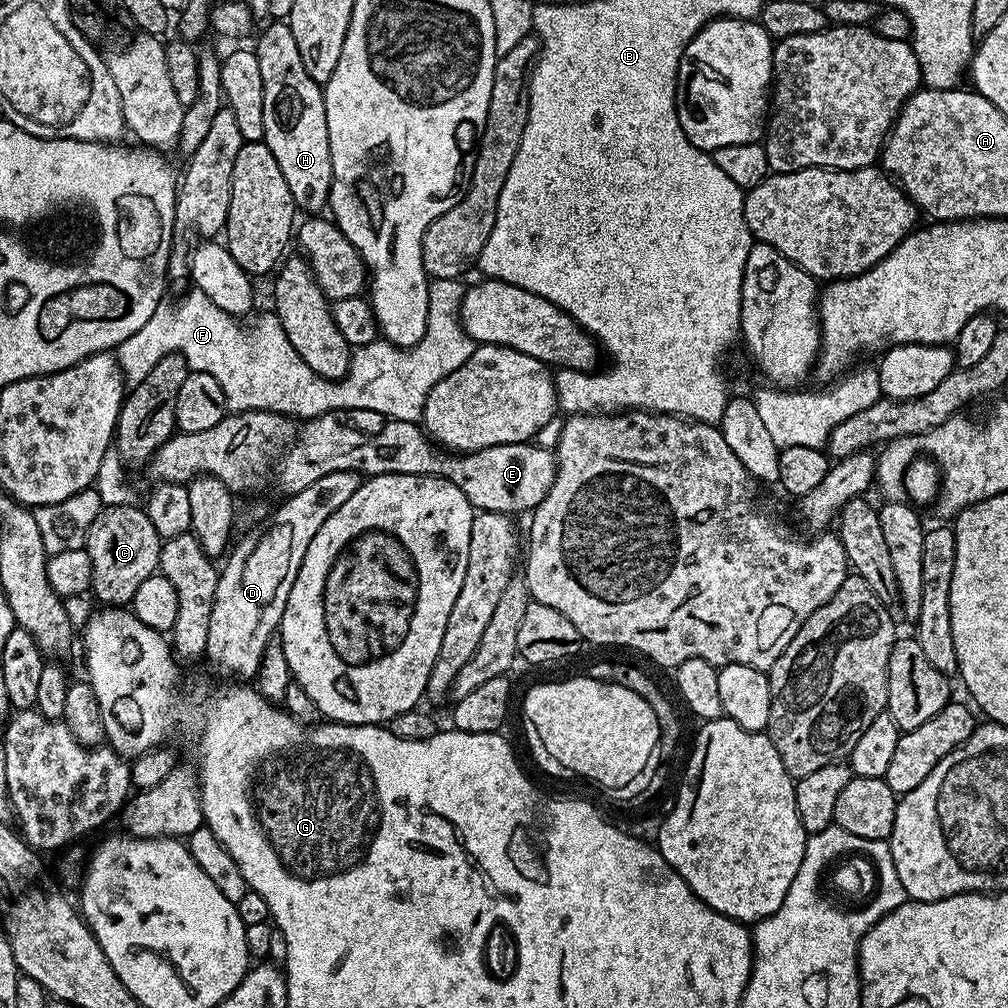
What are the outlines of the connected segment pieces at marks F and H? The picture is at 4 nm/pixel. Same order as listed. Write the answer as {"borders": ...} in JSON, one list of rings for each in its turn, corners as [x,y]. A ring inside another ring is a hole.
{"borders":[[[[436,278],[429,283],[428,321],[426,334],[422,334],[422,342],[412,348],[400,348],[388,340],[377,338],[353,351],[352,366],[340,380],[323,380],[318,374],[314,374],[314,370],[310,370],[310,366],[302,362],[298,350],[290,346],[286,330],[282,330],[282,322],[274,314],[268,314],[261,320],[254,321],[249,328],[243,328],[240,325],[243,323],[237,317],[226,310],[218,310],[218,306],[214,306],[214,302],[210,302],[210,298],[206,298],[206,294],[201,292],[184,296],[177,304],[160,303],[154,314],[150,314],[150,322],[146,322],[146,326],[142,326],[138,334],[130,334],[126,342],[114,349],[114,355],[120,364],[125,385],[135,386],[142,382],[142,378],[146,378],[146,374],[150,374],[150,370],[154,370],[154,362],[162,362],[166,354],[180,353],[186,358],[191,371],[210,374],[216,379],[218,386],[222,386],[229,413],[266,410],[293,418],[311,418],[327,412],[348,414],[353,408],[356,412],[377,412],[383,418],[420,424],[430,390],[433,390],[440,379],[446,378],[462,366],[477,348],[476,341],[469,338],[460,324],[460,303],[466,291],[465,285],[460,283],[456,278]]],[[[286,22],[269,23],[269,28],[254,44],[258,58],[258,66],[262,69],[262,86],[264,101],[262,102],[262,118],[264,119],[263,143],[274,154],[274,162],[278,162],[278,170],[282,170],[282,178],[286,178],[286,186],[290,186],[292,201],[297,209],[308,211],[308,214],[320,214],[328,208],[328,188],[332,185],[332,163],[330,162],[330,138],[326,130],[326,106],[324,105],[324,89],[310,74],[306,74],[306,66],[302,66],[302,54],[298,54],[298,42],[294,42],[294,34]]]]}

